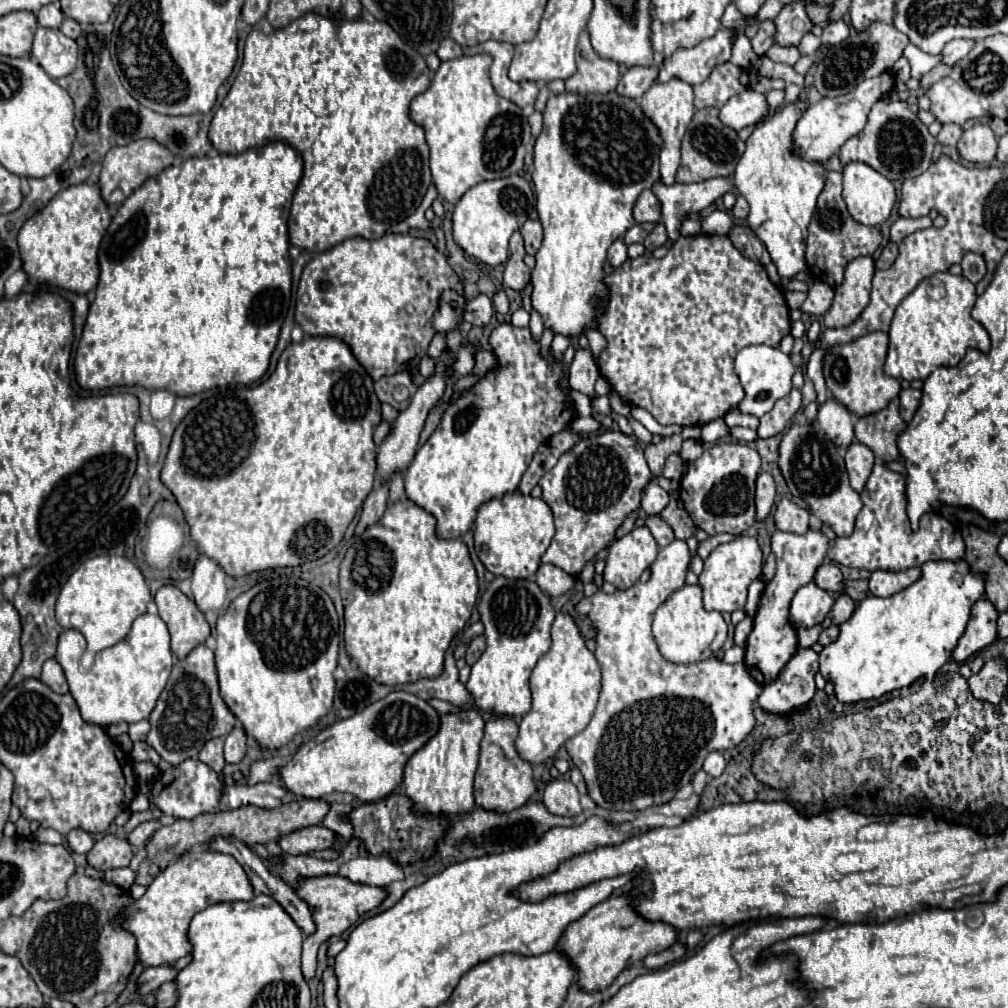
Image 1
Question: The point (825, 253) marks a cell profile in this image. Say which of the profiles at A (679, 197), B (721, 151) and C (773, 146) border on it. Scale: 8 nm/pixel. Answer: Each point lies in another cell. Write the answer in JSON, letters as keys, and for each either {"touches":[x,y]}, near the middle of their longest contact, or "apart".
{"A":"apart","B":"apart","C":{"touches":[809,223]}}

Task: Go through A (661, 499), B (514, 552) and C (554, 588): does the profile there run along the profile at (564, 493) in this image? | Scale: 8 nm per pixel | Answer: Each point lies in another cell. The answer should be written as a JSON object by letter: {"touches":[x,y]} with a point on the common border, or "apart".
{"A":{"touches":[641,492]},"B":{"touches":[553,524]},"C":{"touches":[560,568]}}

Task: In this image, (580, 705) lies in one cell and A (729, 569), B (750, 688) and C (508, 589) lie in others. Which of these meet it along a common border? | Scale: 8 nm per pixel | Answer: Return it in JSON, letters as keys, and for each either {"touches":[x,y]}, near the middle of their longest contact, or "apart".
{"A":"apart","B":{"touches":[597,701]},"C":{"touches":[534,668]}}

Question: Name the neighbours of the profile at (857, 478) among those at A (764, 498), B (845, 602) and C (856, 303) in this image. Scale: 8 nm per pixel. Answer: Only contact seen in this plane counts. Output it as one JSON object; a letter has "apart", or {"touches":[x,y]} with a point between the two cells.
{"A":"apart","B":"apart","C":"apart"}

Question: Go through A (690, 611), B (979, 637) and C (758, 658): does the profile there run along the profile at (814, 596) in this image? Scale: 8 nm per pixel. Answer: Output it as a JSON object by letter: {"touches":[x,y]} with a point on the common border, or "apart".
{"A":"apart","B":"apart","C":{"touches":[791,601]}}

